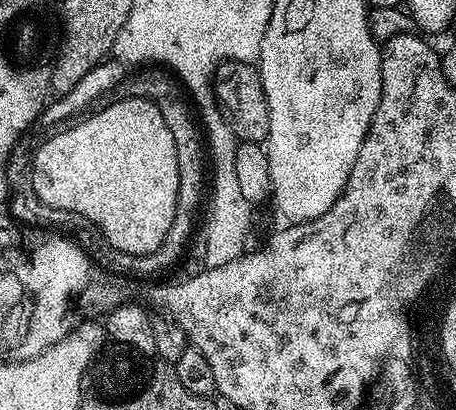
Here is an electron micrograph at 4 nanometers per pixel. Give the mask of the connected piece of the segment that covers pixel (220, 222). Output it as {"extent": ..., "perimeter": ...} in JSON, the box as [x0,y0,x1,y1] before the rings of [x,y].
{"extent":[202,107,254,268],"perimeter":[[[211,107],[204,112],[204,124],[202,120],[202,128],[206,133],[206,152],[210,157],[210,196],[212,192],[212,205],[208,208],[208,221],[204,224],[204,260],[208,268],[218,268],[244,255],[244,243],[252,228],[254,208],[242,195],[242,189],[238,186],[238,173],[234,171],[237,138],[223,111],[219,107]]]}

